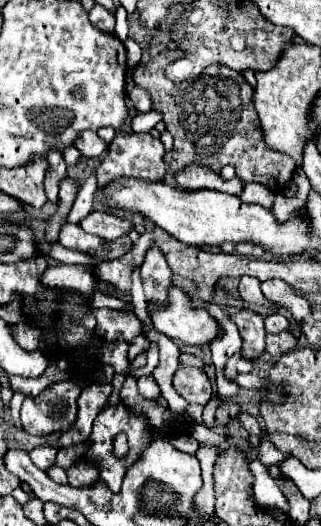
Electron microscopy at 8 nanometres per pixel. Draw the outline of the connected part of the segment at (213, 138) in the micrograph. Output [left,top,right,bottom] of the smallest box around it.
[134,50,296,194]

